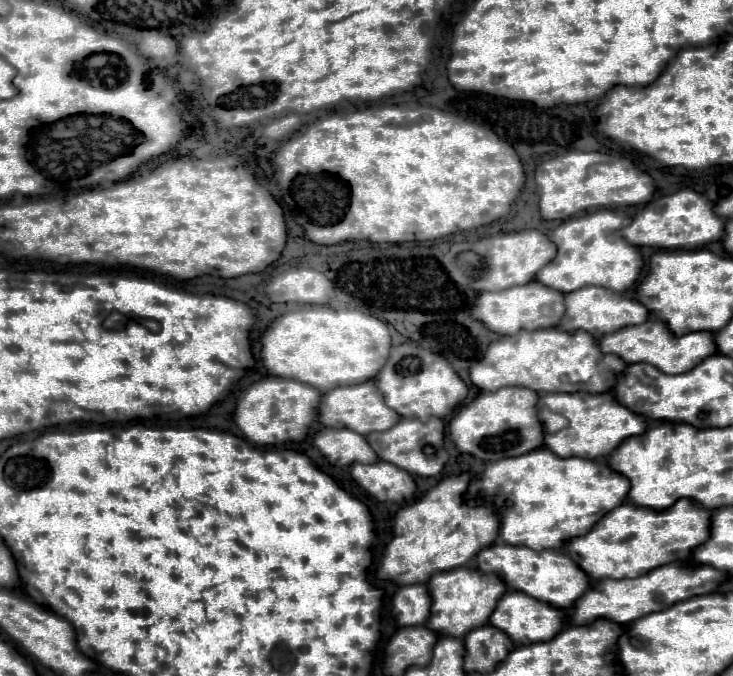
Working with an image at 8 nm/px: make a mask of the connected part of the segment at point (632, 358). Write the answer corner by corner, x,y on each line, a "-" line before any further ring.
650,318
638,326
626,326
618,332
606,334
598,340
598,346
602,348
602,352
614,352
616,356
622,356
626,364
646,362
654,364
662,372
688,372
690,368
694,368
694,364
700,364
706,356
712,356
716,352
714,336
710,332
690,332
676,338
668,328
664,328
664,322
656,318

